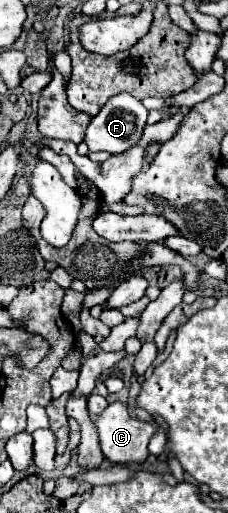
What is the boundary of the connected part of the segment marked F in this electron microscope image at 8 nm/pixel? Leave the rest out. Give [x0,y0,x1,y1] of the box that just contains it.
[85,94,147,154]

